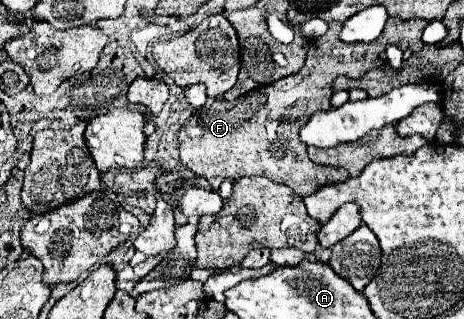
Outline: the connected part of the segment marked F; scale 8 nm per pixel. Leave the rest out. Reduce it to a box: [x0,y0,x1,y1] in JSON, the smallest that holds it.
[179,22,385,196]

